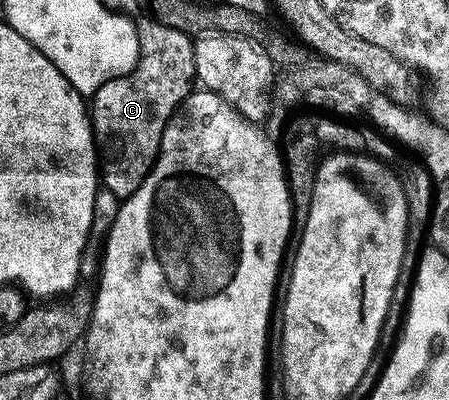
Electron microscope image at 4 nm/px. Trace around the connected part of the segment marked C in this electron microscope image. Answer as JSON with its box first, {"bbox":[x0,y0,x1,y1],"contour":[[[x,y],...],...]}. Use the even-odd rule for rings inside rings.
{"bbox":[91,23,197,201],"contour":[[[151,23],[140,24],[137,33],[139,57],[133,71],[107,81],[91,96],[93,133],[103,160],[99,179],[104,190],[115,193],[122,201],[130,199],[139,185],[143,185],[157,162],[166,125],[190,98],[195,87],[197,70],[193,60],[193,39],[166,23]]]}

